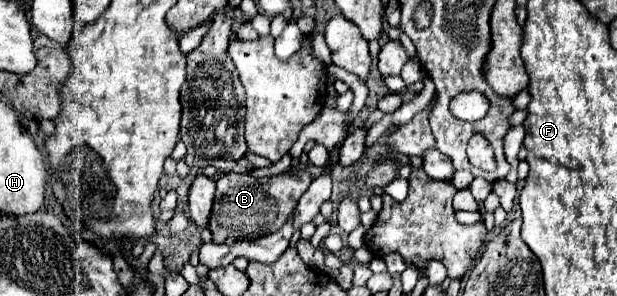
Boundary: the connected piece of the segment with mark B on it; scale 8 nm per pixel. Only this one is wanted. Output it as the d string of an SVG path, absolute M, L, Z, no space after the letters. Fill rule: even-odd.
M299 170L299 174L279 174L255 178L251 174L225 172L217 180L217 192L213 200L213 210L209 216L209 230L213 232L215 244L225 244L227 234L235 240L257 240L259 236L269 236L277 232L291 216L301 194L311 184L311 172ZM271 202L275 208L271 208Z

